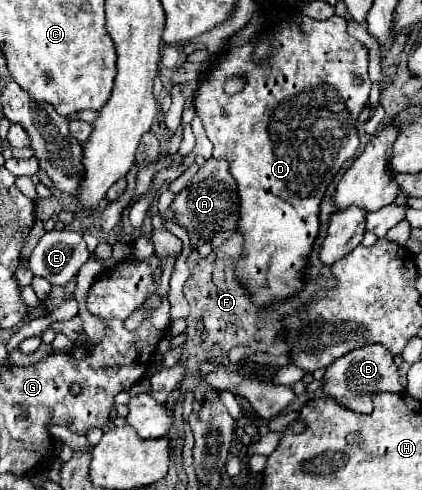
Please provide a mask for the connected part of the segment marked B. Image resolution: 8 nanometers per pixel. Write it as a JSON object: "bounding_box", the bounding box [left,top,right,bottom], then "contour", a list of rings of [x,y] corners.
{"bounding_box":[323,345,401,413],"contour":[[[365,345],[361,349],[347,353],[345,357],[327,367],[323,391],[341,403],[345,401],[343,405],[357,413],[371,413],[373,403],[357,403],[357,399],[361,395],[371,395],[375,391],[401,391],[399,369],[393,363],[393,355],[387,349],[383,349],[383,345]]]}

